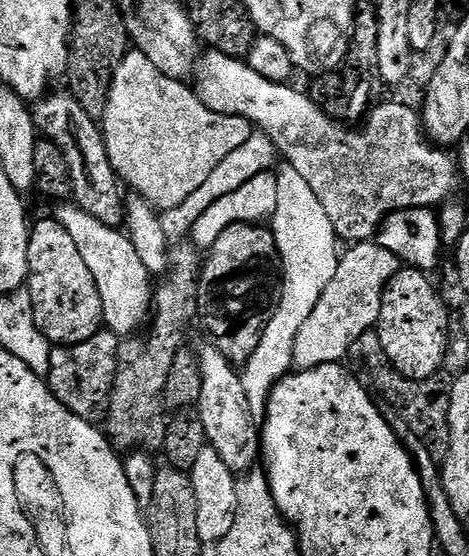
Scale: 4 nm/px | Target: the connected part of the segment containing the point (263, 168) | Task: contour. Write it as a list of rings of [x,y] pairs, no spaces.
[[[259,130],[253,131],[252,136],[246,138],[245,144],[238,146],[238,150],[232,151],[223,162],[218,162],[218,166],[210,173],[210,178],[206,178],[206,182],[202,182],[202,186],[198,186],[198,190],[194,190],[194,194],[186,198],[186,202],[160,212],[162,228],[166,230],[169,241],[183,241],[191,233],[194,222],[198,222],[198,218],[202,218],[202,214],[206,214],[206,210],[210,210],[210,206],[218,202],[218,198],[226,198],[226,194],[234,194],[238,186],[246,186],[246,182],[250,182],[250,178],[258,178],[258,174],[272,172],[277,164],[278,153],[270,138]]]

